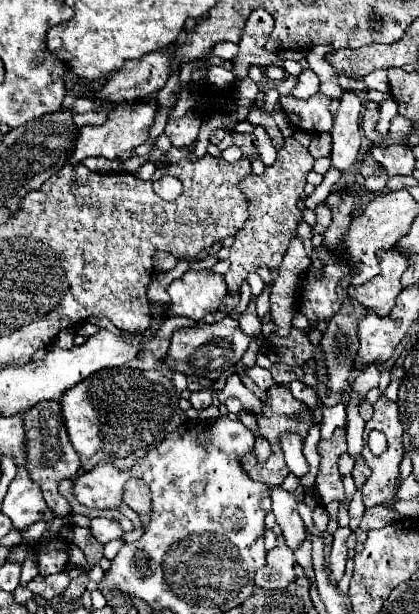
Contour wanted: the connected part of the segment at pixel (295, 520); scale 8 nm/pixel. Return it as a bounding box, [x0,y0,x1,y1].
[272,488,306,550]

